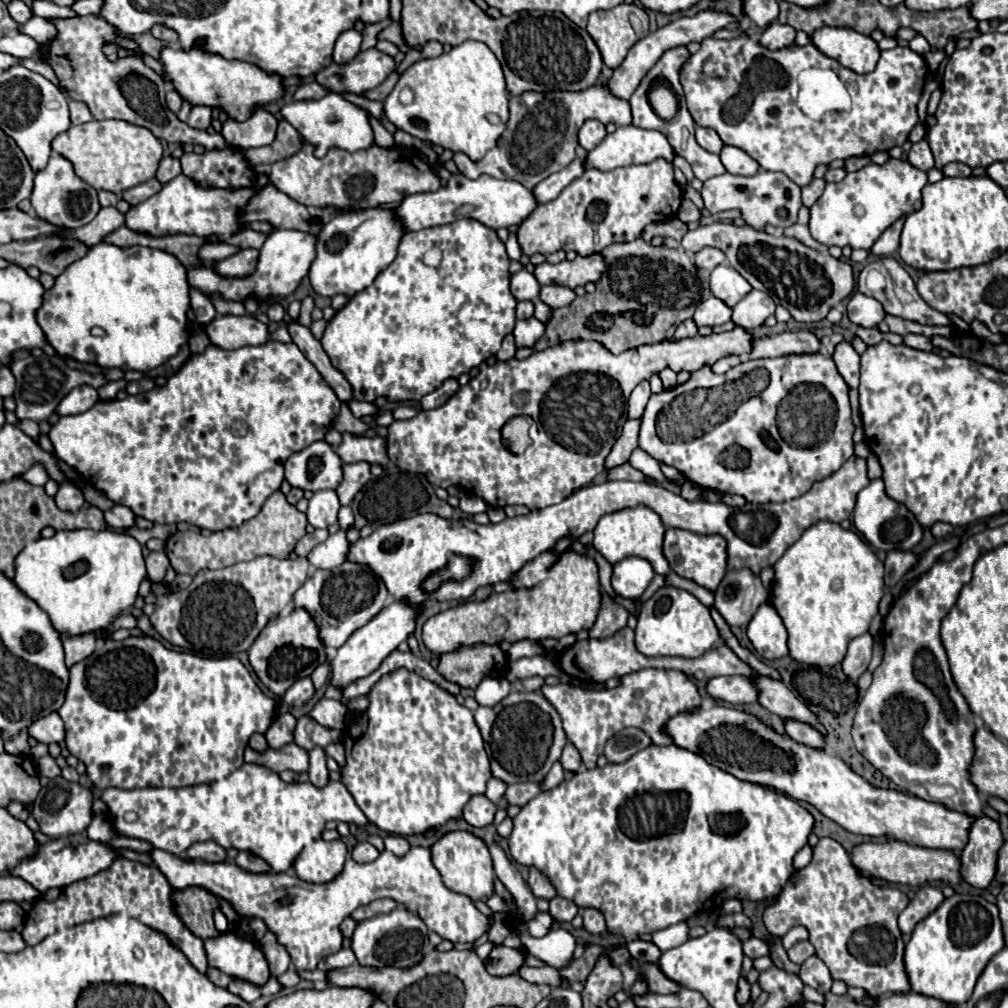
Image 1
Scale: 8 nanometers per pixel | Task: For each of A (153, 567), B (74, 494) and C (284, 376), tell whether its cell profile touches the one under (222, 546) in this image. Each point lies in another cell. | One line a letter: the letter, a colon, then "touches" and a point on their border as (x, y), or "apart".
A: touches (167, 557)
B: apart
C: touches (250, 517)

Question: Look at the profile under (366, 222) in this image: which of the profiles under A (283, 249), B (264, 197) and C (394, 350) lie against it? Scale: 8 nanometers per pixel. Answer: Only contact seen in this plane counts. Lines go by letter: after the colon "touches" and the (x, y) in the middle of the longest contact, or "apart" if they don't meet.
A: touches (314, 257)
B: touches (321, 228)
C: touches (381, 271)

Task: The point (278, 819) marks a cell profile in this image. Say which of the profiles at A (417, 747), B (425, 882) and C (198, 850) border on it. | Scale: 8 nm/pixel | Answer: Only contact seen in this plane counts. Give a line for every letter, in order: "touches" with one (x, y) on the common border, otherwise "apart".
A: touches (355, 802)
B: touches (168, 851)
C: touches (204, 842)

